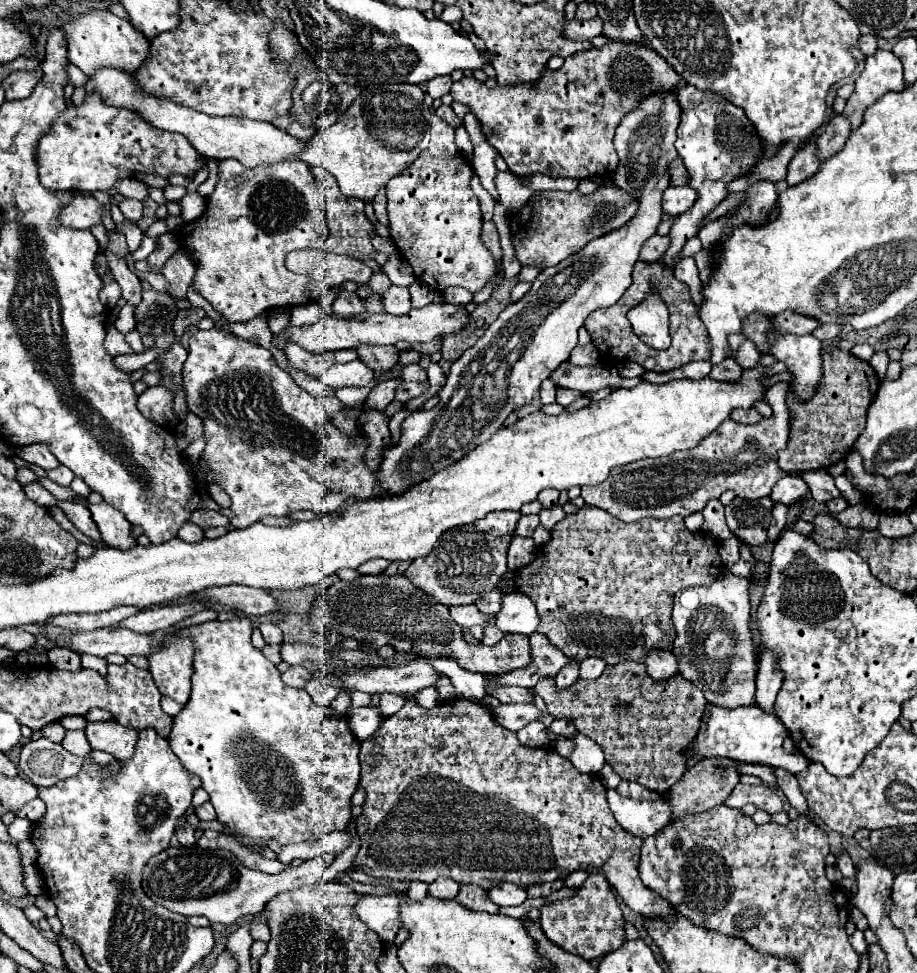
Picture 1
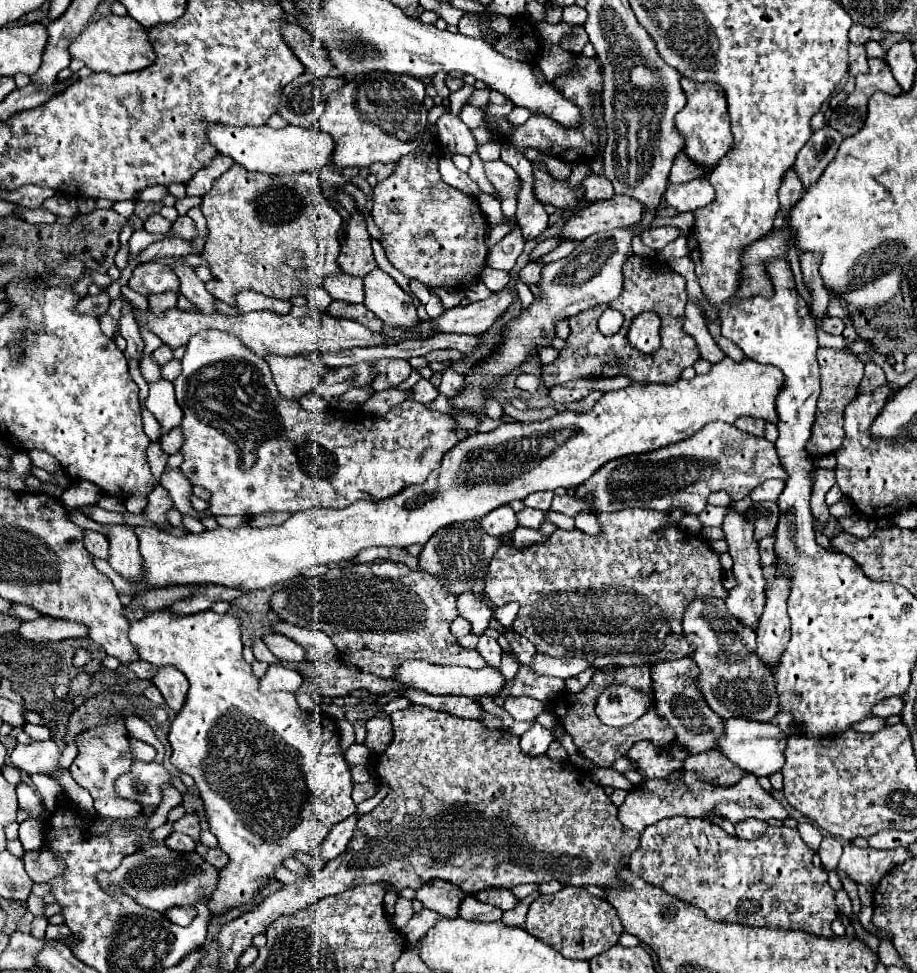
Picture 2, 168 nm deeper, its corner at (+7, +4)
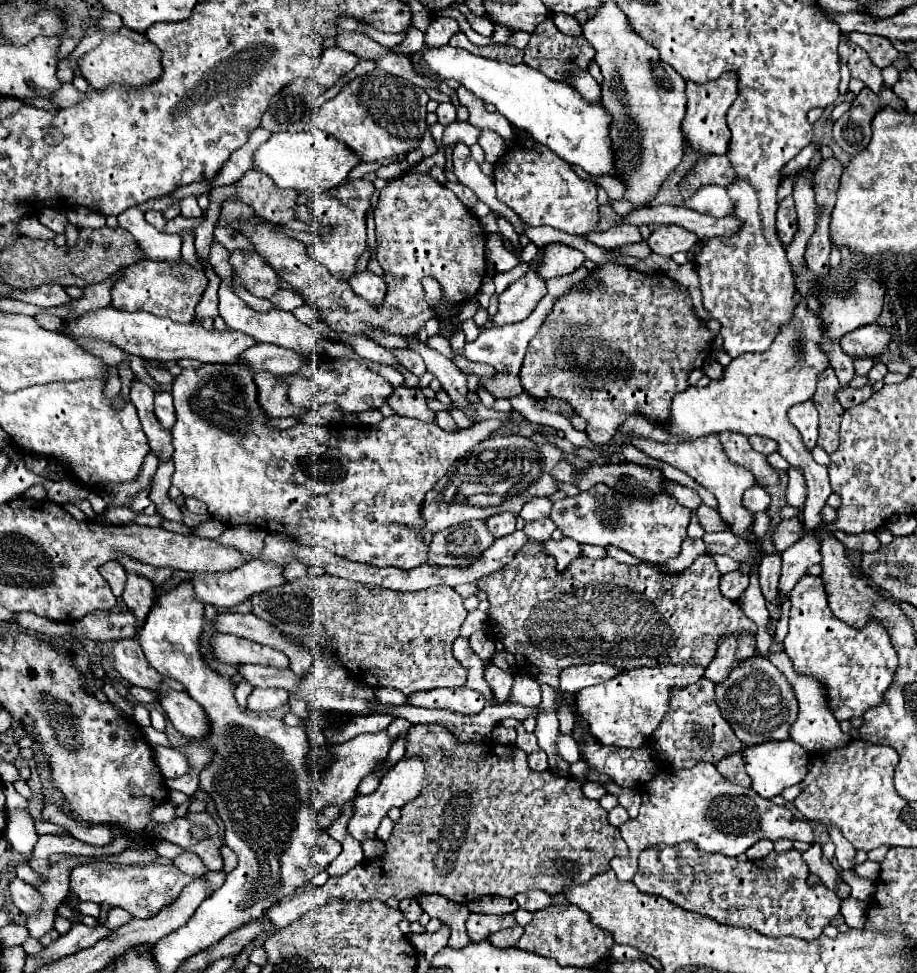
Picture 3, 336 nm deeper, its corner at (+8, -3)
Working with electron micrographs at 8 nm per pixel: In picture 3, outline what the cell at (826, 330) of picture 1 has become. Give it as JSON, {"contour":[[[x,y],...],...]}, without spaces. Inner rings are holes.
{"contour":[[[872,323],[844,335],[840,347],[852,359],[864,359],[864,357],[874,359],[888,351],[888,343],[890,343],[890,335],[886,333],[886,329],[878,323]]]}

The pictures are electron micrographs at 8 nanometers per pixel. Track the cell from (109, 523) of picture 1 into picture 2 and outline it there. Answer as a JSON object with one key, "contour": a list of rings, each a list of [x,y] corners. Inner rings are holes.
{"contour":[[[103,524],[109,540],[109,564],[123,576],[137,576],[141,572],[139,540],[127,524]]]}

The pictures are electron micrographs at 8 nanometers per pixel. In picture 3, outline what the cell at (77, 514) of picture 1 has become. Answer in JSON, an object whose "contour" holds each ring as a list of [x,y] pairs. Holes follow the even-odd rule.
{"contour":[[[112,561],[112,563],[106,563],[100,567],[100,575],[104,575],[104,579],[110,583],[112,587],[112,593],[116,597],[122,597],[122,591],[124,591],[124,585],[126,585],[126,571],[120,563]]]}

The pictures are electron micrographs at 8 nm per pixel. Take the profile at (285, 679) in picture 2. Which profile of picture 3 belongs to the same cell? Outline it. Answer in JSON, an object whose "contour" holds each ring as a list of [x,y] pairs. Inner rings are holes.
{"contour":[[[254,689],[248,695],[248,711],[254,713],[268,713],[276,707],[282,707],[288,701],[288,691],[284,689]]]}

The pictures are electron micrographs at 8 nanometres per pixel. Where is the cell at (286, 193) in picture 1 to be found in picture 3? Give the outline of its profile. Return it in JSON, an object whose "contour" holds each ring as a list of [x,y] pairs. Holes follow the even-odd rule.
{"contour":[[[250,169],[240,179],[240,189],[236,199],[252,205],[262,219],[274,225],[282,225],[294,219],[296,197],[298,197],[298,191],[280,189],[268,175],[264,175],[262,171]]]}

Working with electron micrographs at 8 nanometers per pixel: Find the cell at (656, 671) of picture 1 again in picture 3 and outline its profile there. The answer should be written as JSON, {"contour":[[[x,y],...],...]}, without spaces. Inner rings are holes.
{"contour":[[[700,679],[700,683],[694,683],[684,691],[676,691],[670,703],[670,711],[664,717],[664,723],[654,731],[650,743],[660,759],[672,769],[688,769],[700,761],[718,763],[726,755],[738,753],[742,749],[742,743],[730,729],[728,721],[720,715],[714,687],[708,683],[708,679]]]}

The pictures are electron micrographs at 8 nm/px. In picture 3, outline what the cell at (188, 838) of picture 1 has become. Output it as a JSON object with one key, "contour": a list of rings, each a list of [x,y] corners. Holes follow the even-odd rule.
{"contour":[[[186,851],[186,853],[180,855],[180,857],[176,857],[172,863],[174,863],[182,873],[186,873],[186,875],[198,875],[198,877],[202,877],[202,875],[208,873],[208,869],[206,869],[206,865],[202,863],[202,859],[200,859],[198,855],[192,855],[190,851]]]}

